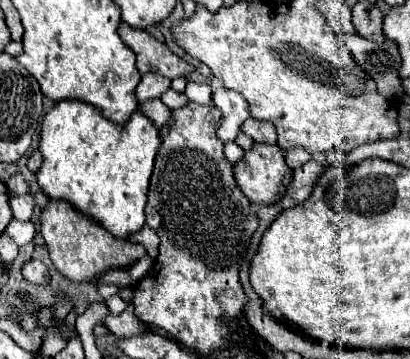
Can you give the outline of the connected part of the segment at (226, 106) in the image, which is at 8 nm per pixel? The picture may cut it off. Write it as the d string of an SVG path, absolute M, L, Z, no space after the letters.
M216 86L212 100L216 108L220 108L224 120L218 128L222 142L232 142L242 132L242 124L250 118L250 104L232 90L226 90L224 86Z

